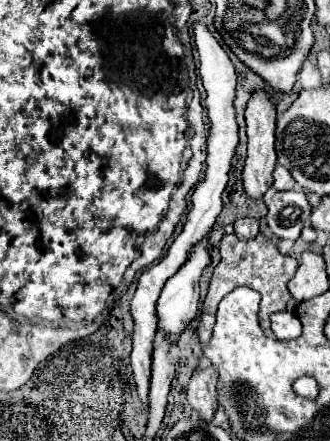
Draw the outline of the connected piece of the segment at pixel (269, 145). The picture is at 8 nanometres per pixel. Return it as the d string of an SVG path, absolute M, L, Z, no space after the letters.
M255 91L253 97L247 103L245 109L245 121L247 121L247 159L243 163L243 189L247 193L247 197L251 199L261 199L267 189L273 185L273 169L277 163L277 155L275 155L275 105L271 103L271 95L265 91Z

